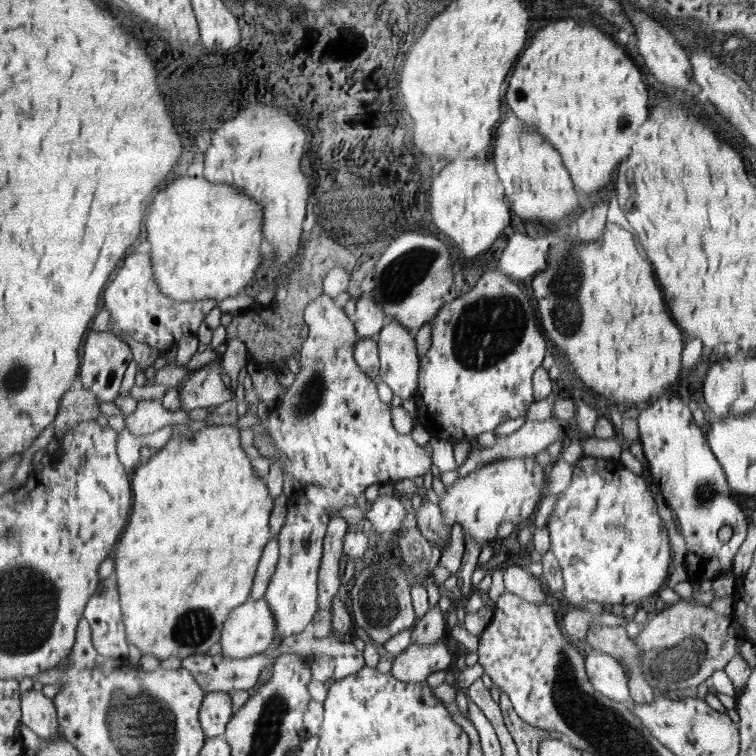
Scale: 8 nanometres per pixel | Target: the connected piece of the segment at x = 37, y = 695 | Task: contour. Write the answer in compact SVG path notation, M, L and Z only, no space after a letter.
M30 689L23 694L23 724L32 730L42 742L52 742L56 735L56 708L42 692Z

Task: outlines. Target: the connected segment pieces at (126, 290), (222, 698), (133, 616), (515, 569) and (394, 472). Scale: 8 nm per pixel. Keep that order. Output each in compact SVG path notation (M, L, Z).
M149 252L133 253L129 258L124 258L124 265L116 271L111 285L104 291L104 309L108 309L111 314L108 331L123 341L126 337L134 337L156 352L170 345L178 346L180 339L186 335L196 335L206 315L217 304L213 299L174 302L164 296L155 280Z
M206 692L199 711L199 722L206 738L225 734L226 725L234 714L230 696L227 692Z
M210 425L195 432L193 440L183 438L181 434L170 437L170 440L160 450L153 451L146 464L138 464L132 475L132 490L136 491L136 510L132 511L131 520L124 530L124 538L120 538L119 545L114 550L115 575L119 590L122 618L126 626L127 642L137 646L141 654L154 654L158 660L169 656L179 656L183 659L192 654L204 654L212 644L216 644L223 636L224 621L231 614L231 610L243 605L250 596L254 574L258 568L258 560L266 542L270 540L270 526L268 518L274 508L274 500L264 484L265 479L258 477L252 470L250 456L242 450L240 429L236 425Z
M512 563L503 571L505 590L520 595L528 602L541 603L546 596L540 587L541 579L535 577L525 567Z
M322 294L305 308L303 319L309 331L299 350L300 372L296 374L294 383L286 388L287 393L283 398L270 408L272 417L267 421L260 419L262 430L268 429L275 445L288 458L292 458L294 476L304 486L314 484L325 486L326 490L346 488L348 494L356 497L372 484L424 476L430 470L430 456L412 440L412 435L403 435L394 429L391 404L380 400L378 388L372 378L360 372L355 360L355 345L360 336L354 319L349 318L344 308L337 306L326 294Z

